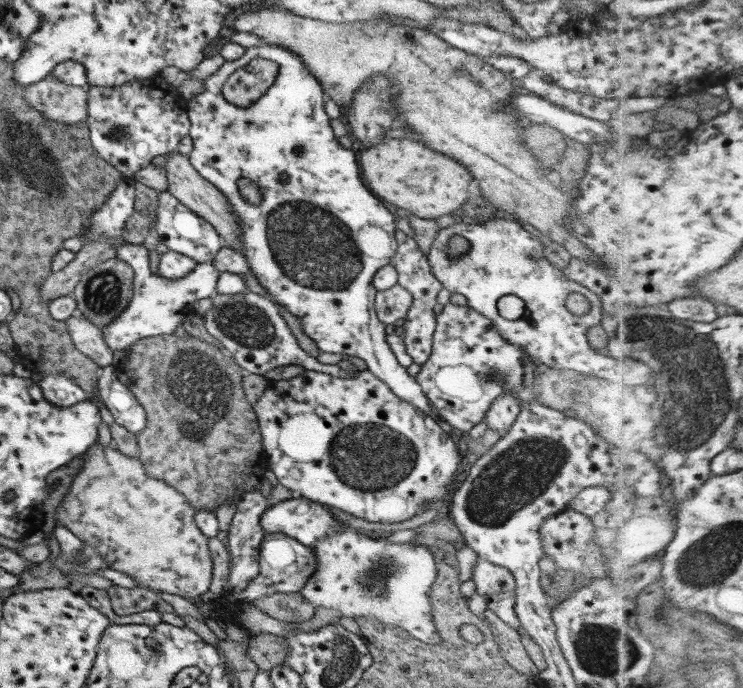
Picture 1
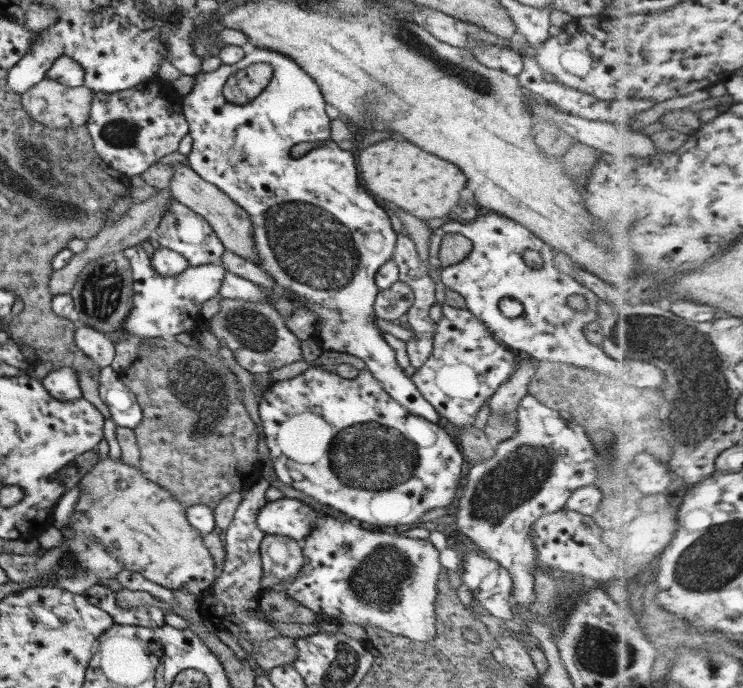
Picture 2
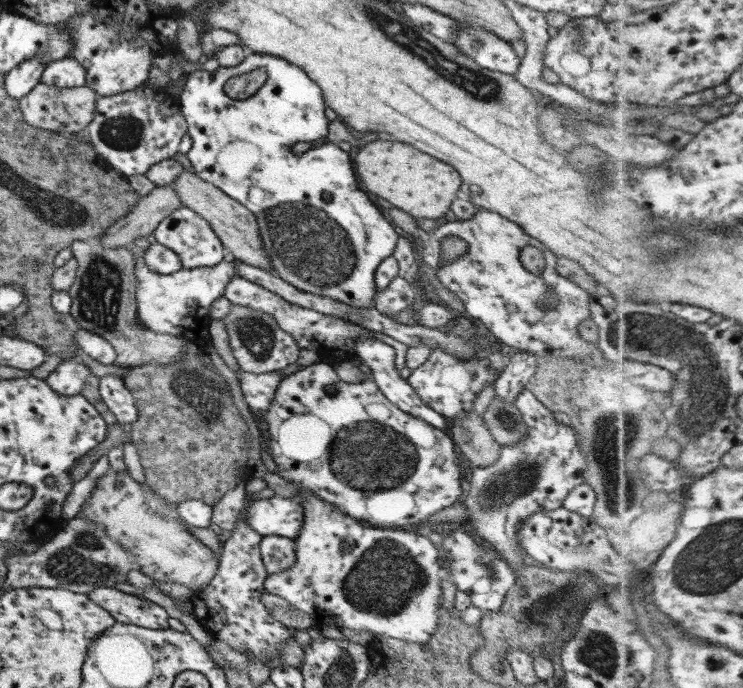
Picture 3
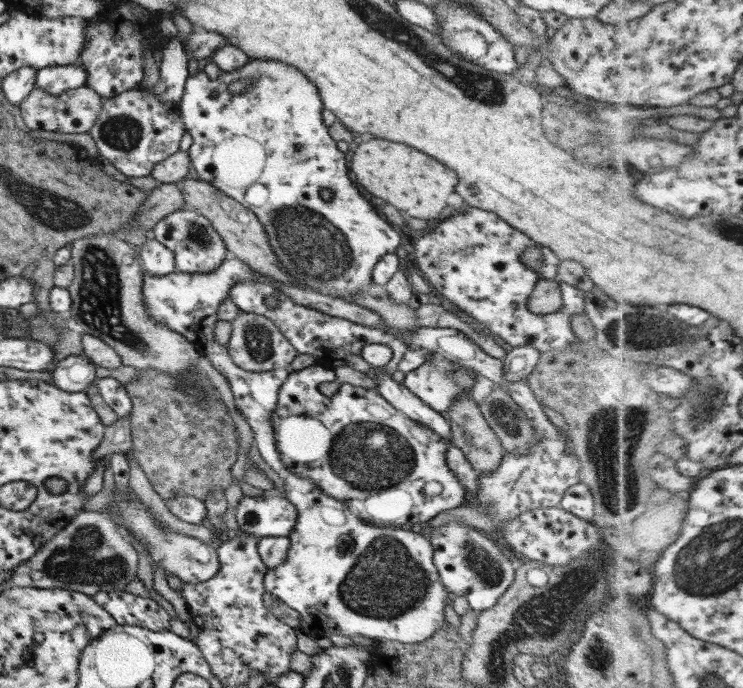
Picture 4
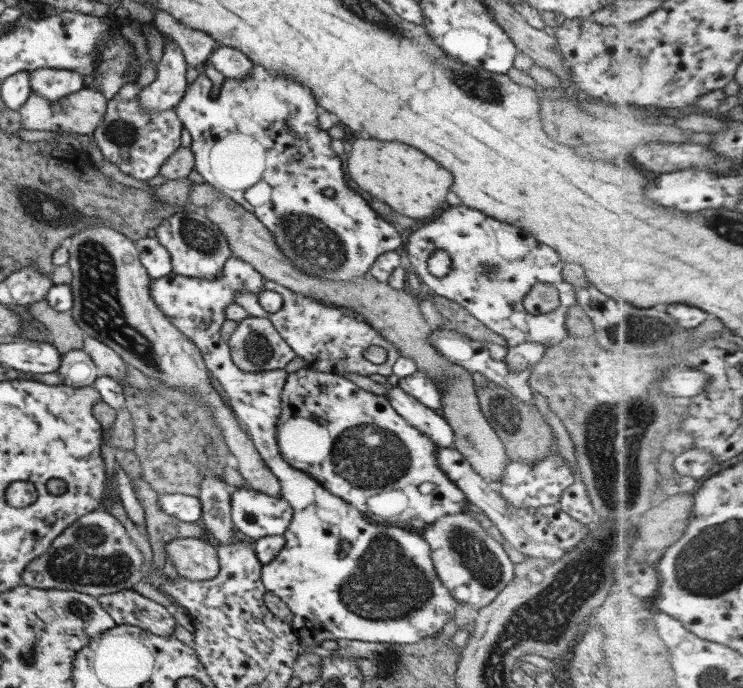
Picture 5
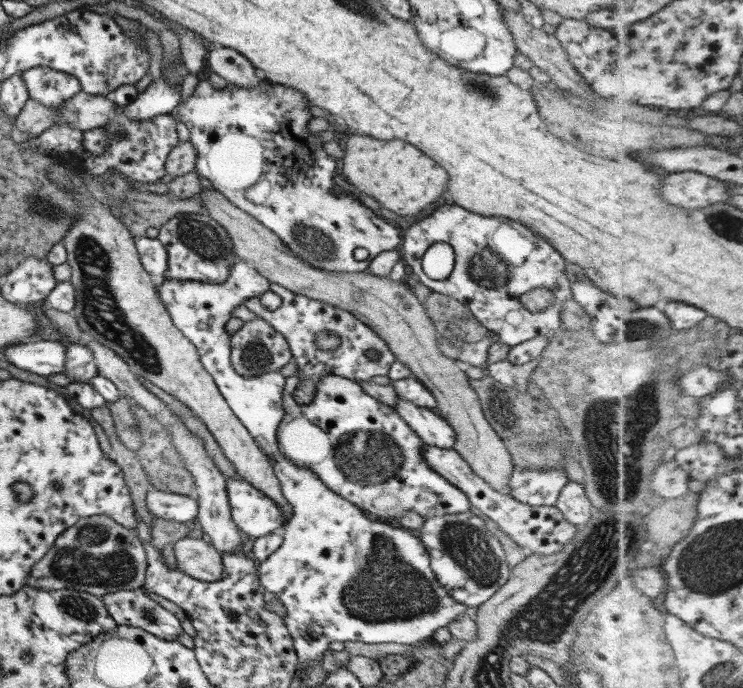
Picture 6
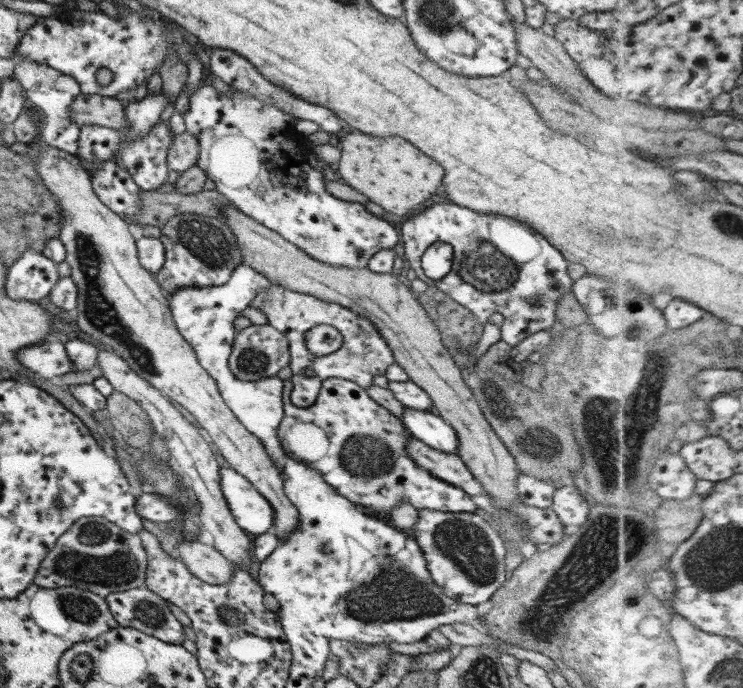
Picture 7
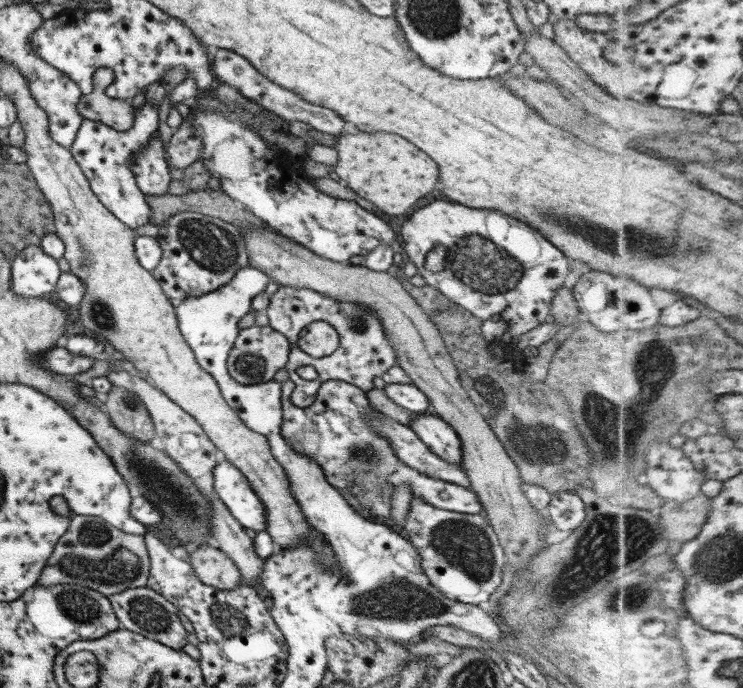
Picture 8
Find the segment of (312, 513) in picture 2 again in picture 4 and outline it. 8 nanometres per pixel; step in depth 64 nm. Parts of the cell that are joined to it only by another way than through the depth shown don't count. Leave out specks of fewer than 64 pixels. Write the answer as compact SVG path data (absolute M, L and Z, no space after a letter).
M275 494L259 498L242 496L236 508L238 530L258 538L290 537L296 519L298 512L294 504Z

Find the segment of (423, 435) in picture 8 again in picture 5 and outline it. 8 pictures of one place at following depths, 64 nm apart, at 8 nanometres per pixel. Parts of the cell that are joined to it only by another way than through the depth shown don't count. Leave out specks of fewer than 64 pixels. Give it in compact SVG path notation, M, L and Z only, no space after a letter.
M385 384L385 396L400 416L403 416L415 429L432 439L438 448L454 448L455 433L447 420L434 409L424 406L411 394L400 387Z

